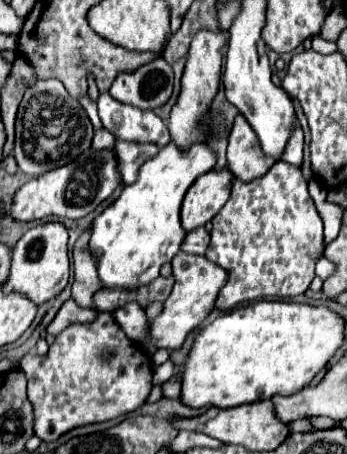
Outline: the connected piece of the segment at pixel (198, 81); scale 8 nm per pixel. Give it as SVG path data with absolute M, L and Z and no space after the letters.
M198 31L190 43L188 61L186 61L184 75L182 75L182 89L180 89L178 101L170 113L170 119L168 119L168 129L170 129L172 141L180 149L188 149L188 145L192 145L192 143L204 143L206 141L204 127L200 125L200 119L204 117L206 111L210 111L212 99L218 93L224 43L226 43L224 33L212 33L212 31Z

